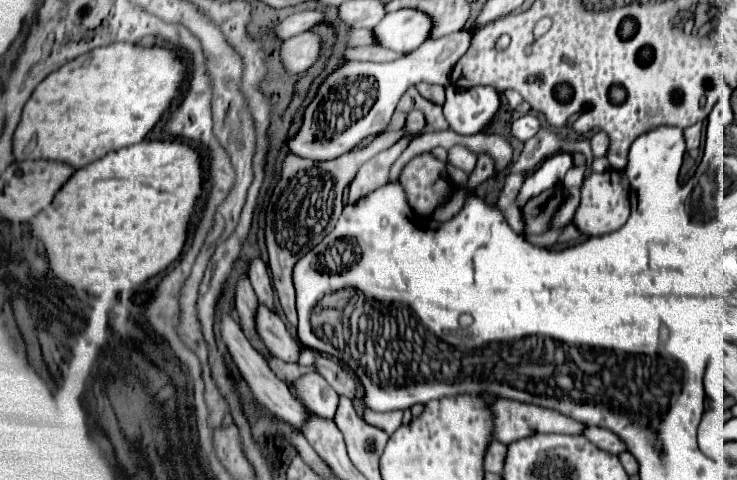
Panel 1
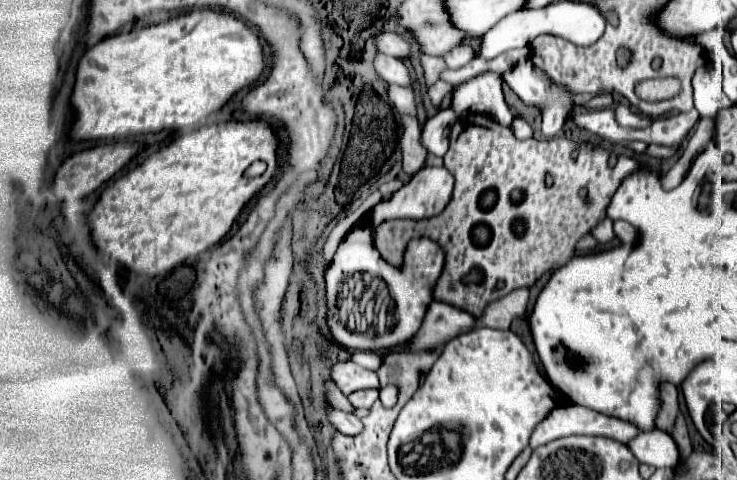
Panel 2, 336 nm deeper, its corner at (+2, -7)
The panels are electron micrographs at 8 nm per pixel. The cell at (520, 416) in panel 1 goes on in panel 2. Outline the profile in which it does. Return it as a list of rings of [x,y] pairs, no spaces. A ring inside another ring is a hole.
[[[560,405],[556,407],[532,433],[532,439],[530,439],[530,447],[536,449],[536,447],[542,447],[558,437],[568,437],[568,435],[602,435],[602,437],[610,437],[610,439],[616,439],[616,441],[622,441],[622,443],[628,443],[630,439],[634,439],[638,433],[642,433],[642,429],[634,423],[628,423],[628,421],[622,421],[618,417],[608,417],[604,413],[598,413],[594,409],[586,409],[586,407],[580,407],[580,405]]]

